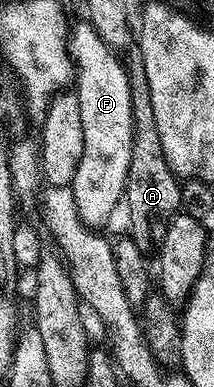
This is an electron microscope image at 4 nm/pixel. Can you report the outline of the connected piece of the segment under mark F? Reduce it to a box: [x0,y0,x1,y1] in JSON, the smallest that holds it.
[68,21,132,225]

